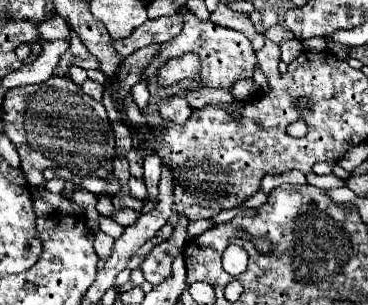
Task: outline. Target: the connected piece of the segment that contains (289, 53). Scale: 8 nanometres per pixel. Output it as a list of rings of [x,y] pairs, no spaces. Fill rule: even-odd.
[[[293,39],[293,40],[286,40],[282,42],[280,45],[280,52],[281,52],[281,60],[286,64],[290,64],[295,58],[304,51],[304,47],[302,42]]]

